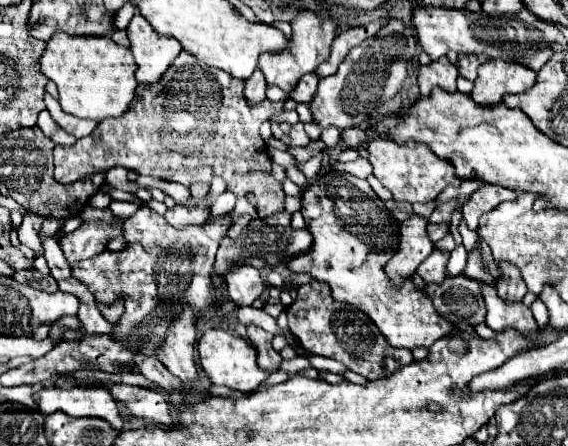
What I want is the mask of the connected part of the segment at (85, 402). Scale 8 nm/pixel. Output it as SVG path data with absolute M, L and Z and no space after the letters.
M43 388L37 406L43 416L63 410L75 418L99 416L115 430L123 428L123 416L105 388Z

